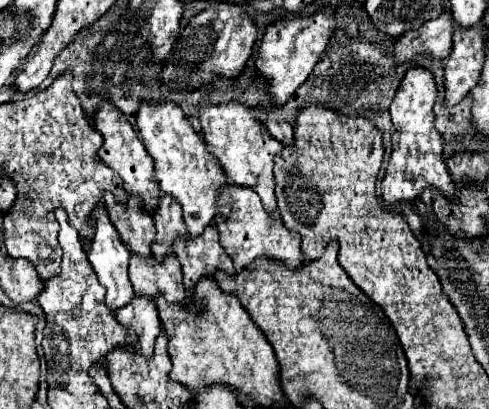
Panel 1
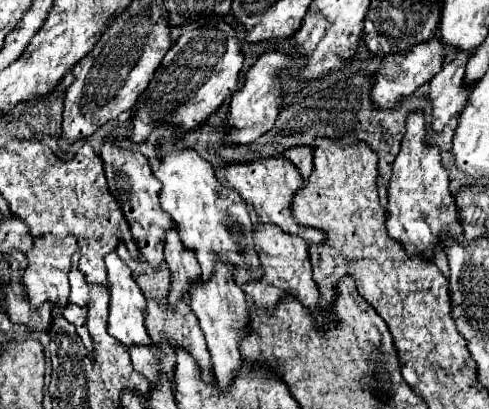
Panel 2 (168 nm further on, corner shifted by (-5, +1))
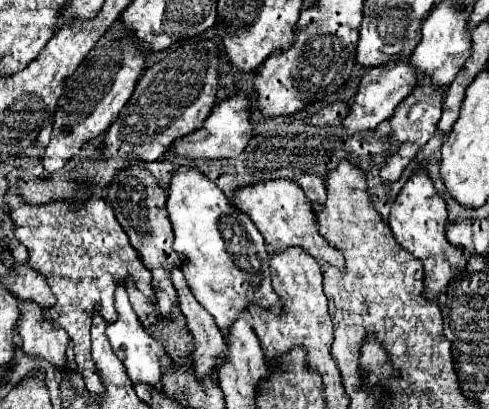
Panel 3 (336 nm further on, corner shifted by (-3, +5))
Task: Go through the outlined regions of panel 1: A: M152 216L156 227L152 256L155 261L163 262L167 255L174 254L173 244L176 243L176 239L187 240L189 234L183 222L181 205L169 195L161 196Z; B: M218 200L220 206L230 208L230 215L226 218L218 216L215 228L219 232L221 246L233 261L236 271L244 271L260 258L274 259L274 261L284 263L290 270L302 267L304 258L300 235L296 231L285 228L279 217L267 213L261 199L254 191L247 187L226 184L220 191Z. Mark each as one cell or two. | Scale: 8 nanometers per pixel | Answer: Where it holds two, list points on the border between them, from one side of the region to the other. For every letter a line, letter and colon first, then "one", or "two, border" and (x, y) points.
A: one
B: one

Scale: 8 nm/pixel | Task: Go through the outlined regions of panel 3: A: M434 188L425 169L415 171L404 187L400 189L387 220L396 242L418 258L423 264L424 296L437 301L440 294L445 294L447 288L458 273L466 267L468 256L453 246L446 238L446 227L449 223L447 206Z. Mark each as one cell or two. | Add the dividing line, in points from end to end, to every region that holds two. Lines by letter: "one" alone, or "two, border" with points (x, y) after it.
A: one

